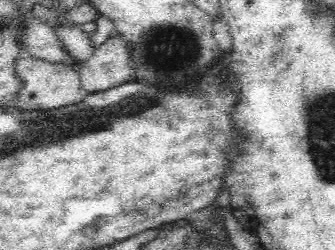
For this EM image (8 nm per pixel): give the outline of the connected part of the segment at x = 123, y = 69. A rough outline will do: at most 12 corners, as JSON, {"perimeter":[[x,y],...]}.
{"perimeter":[[112,37],[80,62],[80,87],[99,93],[133,81]]}

